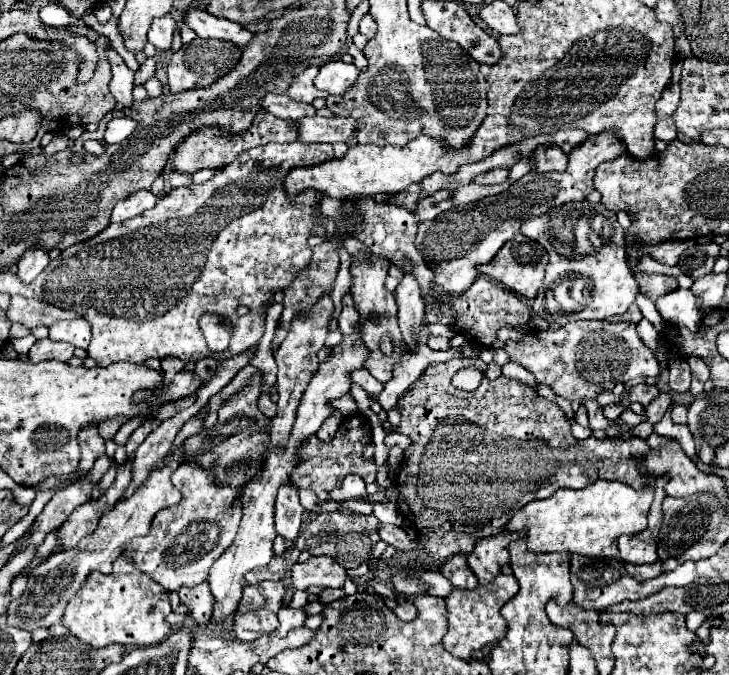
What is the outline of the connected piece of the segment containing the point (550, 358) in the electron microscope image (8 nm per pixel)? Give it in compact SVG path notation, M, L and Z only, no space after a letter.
M601 320L601 322L569 322L565 326L559 324L551 324L549 330L531 330L523 336L523 340L513 342L509 340L505 344L505 352L509 354L509 360L521 364L523 368L527 368L537 382L541 384L549 384L553 386L555 394L571 400L571 402L583 402L585 398L595 400L595 396L601 390L613 390L615 384L619 382L629 382L637 376L659 376L659 362L653 354L653 350L641 340L639 332L637 332L637 324L633 322L609 322L609 320Z

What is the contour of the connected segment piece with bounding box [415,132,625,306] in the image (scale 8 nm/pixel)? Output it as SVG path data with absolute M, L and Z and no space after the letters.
M599 132L597 136L589 136L581 146L577 146L569 154L569 166L565 172L529 172L521 180L517 180L509 190L497 196L455 206L439 214L431 222L419 222L415 244L421 256L425 256L425 264L433 272L431 294L423 296L425 304L443 306L465 294L465 290L477 278L475 266L489 262L497 254L497 250L519 232L519 220L525 220L533 214L539 216L549 208L561 206L565 202L585 200L587 194L593 190L595 168L601 162L615 160L615 156L621 156L623 152L625 144L621 144L621 136L617 136L617 132Z

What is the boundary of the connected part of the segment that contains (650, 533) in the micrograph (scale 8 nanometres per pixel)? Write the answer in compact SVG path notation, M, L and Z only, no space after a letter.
M665 478L663 480L655 480L655 500L651 504L649 510L649 526L633 536L619 536L617 544L619 544L619 556L623 562L641 566L641 564L653 564L659 560L657 556L657 536L659 536L659 528L663 522L663 512L661 512L661 502L665 498Z

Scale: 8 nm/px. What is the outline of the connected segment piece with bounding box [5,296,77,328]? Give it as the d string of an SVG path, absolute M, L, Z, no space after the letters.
M13 296L11 304L7 308L7 320L11 324L23 324L27 328L33 326L51 326L53 322L65 320L65 318L77 318L75 312L55 308L41 300L29 300L21 296Z

